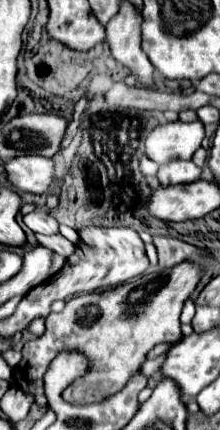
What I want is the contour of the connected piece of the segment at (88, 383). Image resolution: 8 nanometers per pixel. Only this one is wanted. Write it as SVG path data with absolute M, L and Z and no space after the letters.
M183 261L171 269L163 269L155 279L153 273L147 273L107 291L93 291L69 299L61 313L51 313L47 317L45 333L23 347L23 359L27 363L25 389L35 393L35 401L45 407L47 399L43 393L43 375L51 359L63 349L81 349L89 357L95 357L95 371L77 381L81 401L89 393L91 397L85 401L101 401L107 393L117 393L127 383L127 377L131 377L135 369L141 369L147 351L151 351L157 343L175 343L181 339L179 313L183 303L197 289L201 277L203 267L199 263Z

